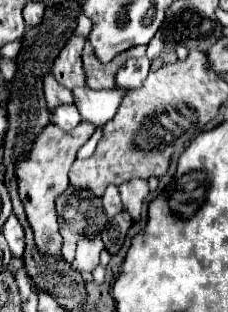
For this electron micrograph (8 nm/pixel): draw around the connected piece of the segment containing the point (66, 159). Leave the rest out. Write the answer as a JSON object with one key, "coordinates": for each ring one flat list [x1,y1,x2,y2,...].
{"coordinates":[[80,121,80,125,74,127,70,133,58,129,56,125,50,123,38,135,36,143,32,145,32,151,16,163,20,197,22,197,22,203,24,203,28,221,32,225,34,239,36,239,36,245,38,245,40,253,60,257,62,237,58,233,54,201,68,187,68,171,70,171,70,165,76,159,76,151,94,135,94,131,96,131,96,127,92,123,88,123,88,121]]}

